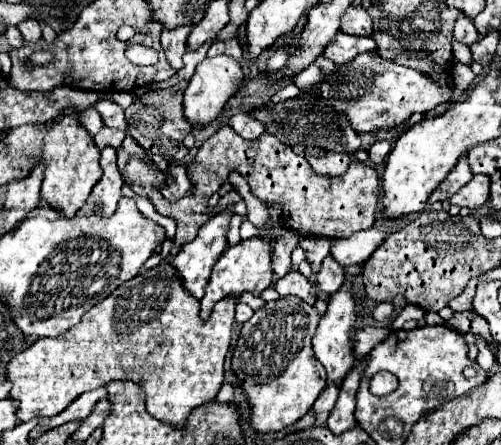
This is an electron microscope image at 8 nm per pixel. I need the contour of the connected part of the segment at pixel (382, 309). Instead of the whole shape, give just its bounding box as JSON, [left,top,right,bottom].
[373,303,394,323]

